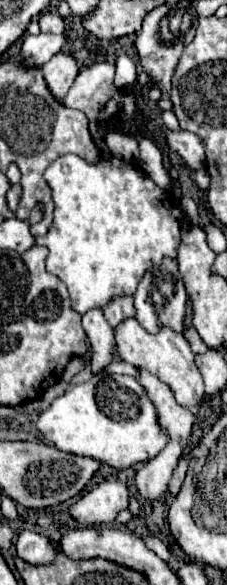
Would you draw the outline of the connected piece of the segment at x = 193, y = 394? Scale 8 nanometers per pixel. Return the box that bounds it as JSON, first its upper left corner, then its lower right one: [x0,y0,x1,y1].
[113,318,203,408]

